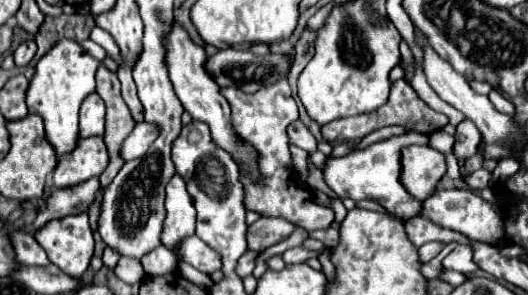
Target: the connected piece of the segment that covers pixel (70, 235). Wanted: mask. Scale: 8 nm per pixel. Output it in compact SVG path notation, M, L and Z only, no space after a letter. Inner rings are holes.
M87 213L53 219L35 233L49 261L69 277L79 279L93 257L93 231Z

